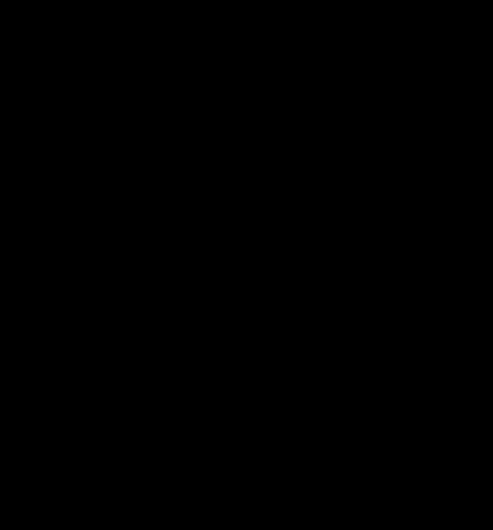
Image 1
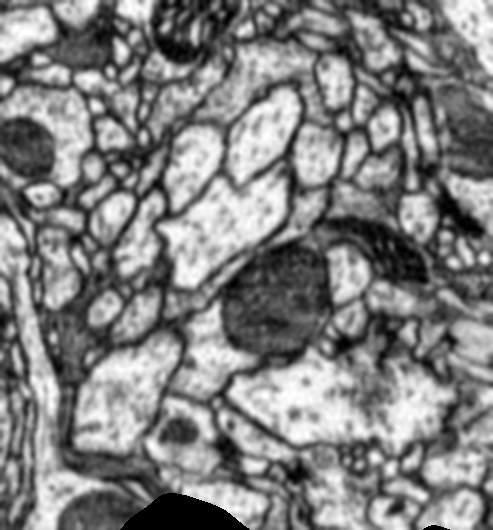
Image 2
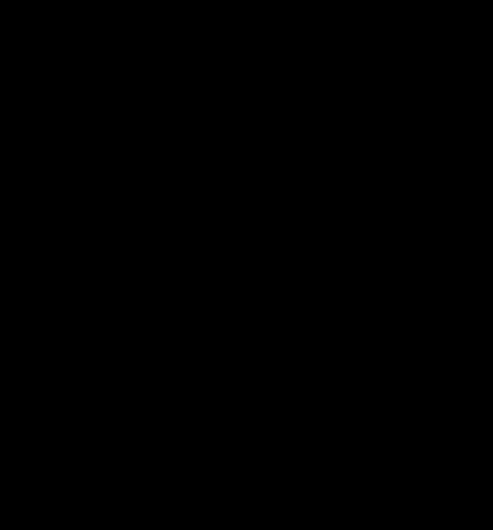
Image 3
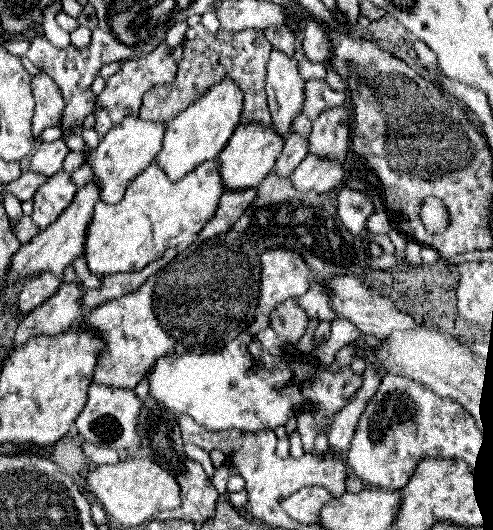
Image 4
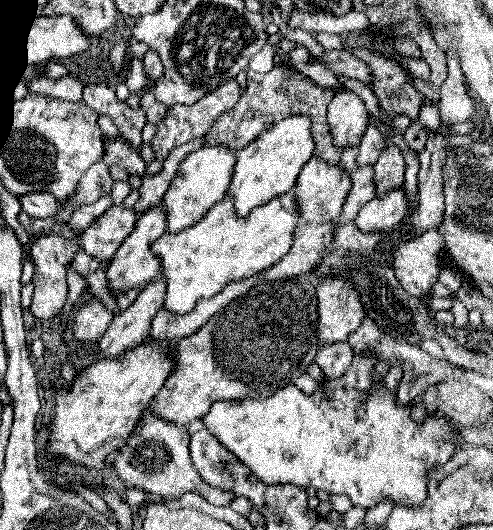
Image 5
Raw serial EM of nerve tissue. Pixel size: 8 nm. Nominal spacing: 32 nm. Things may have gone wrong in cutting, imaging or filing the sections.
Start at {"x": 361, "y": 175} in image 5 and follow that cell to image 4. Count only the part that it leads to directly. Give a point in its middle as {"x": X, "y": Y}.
{"x": 294, "y": 148}

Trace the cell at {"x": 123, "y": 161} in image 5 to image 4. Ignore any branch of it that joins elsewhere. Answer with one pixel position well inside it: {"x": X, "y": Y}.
{"x": 48, "y": 106}

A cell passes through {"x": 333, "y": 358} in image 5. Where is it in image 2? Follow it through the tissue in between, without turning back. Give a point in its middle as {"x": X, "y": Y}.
{"x": 351, "y": 319}

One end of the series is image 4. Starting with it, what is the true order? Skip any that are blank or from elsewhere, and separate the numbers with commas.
4, 2, 5

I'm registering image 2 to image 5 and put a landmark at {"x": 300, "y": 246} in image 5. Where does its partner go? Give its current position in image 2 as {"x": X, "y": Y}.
{"x": 304, "y": 208}

